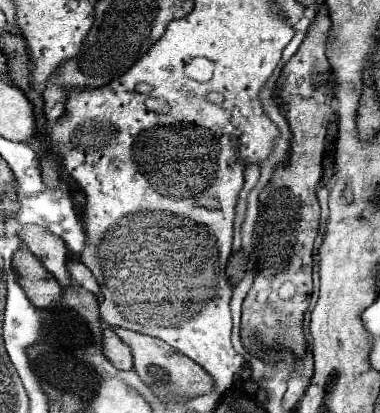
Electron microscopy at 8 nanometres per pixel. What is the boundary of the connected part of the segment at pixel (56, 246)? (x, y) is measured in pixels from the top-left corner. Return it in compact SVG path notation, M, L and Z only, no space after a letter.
M24 227L20 235L24 235L24 243L28 251L32 251L44 263L44 267L48 267L52 275L56 275L62 287L72 285L70 273L66 269L66 263L70 261L70 253L60 237L48 231L40 231L40 227Z

